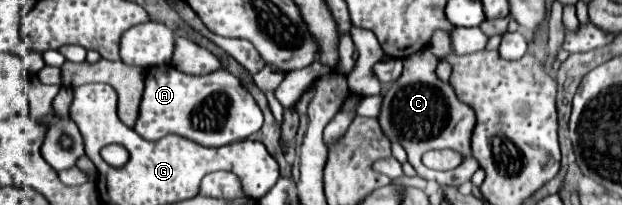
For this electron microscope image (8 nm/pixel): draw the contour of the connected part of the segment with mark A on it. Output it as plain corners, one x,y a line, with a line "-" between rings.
154,65
146,69
140,117
134,129
148,141
180,135
204,147
222,147
250,137
262,123
264,117
254,97
230,71
216,69
208,75
186,75
172,65

